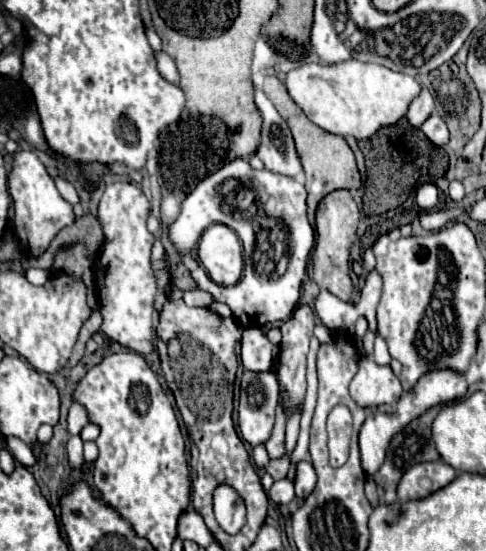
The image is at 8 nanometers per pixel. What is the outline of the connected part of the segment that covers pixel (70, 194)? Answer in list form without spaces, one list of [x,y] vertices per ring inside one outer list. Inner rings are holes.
[[[56,177],[54,181],[59,193],[67,202],[72,205],[79,203],[80,199],[78,197],[76,188],[69,181],[67,182],[61,177]]]

